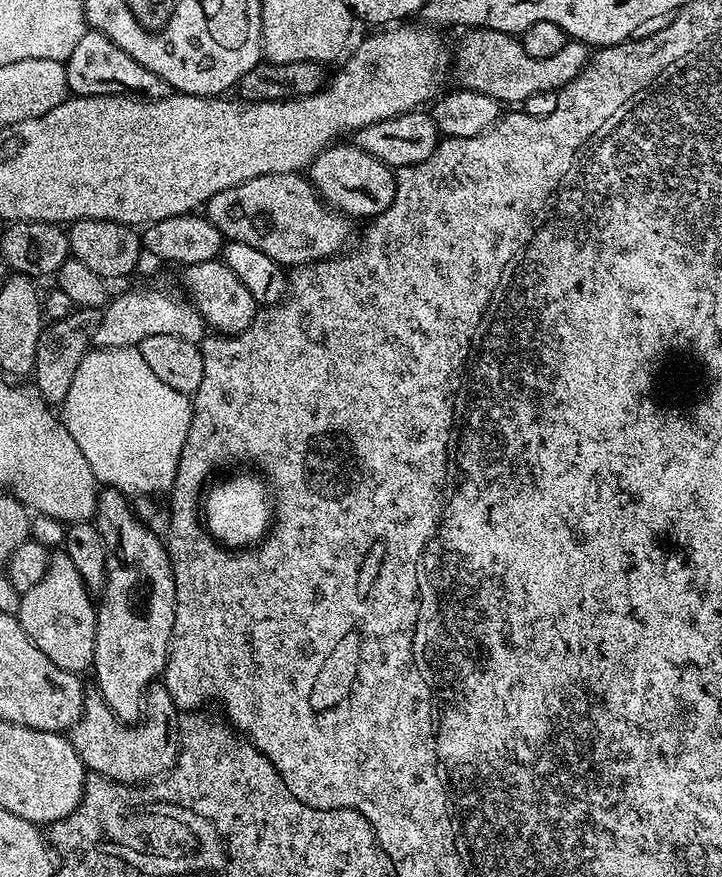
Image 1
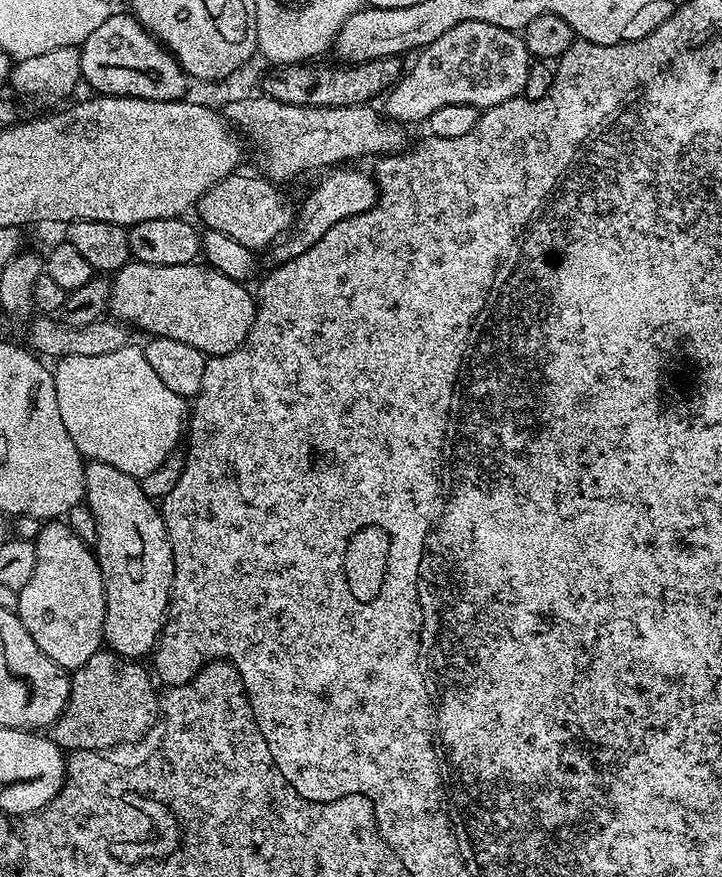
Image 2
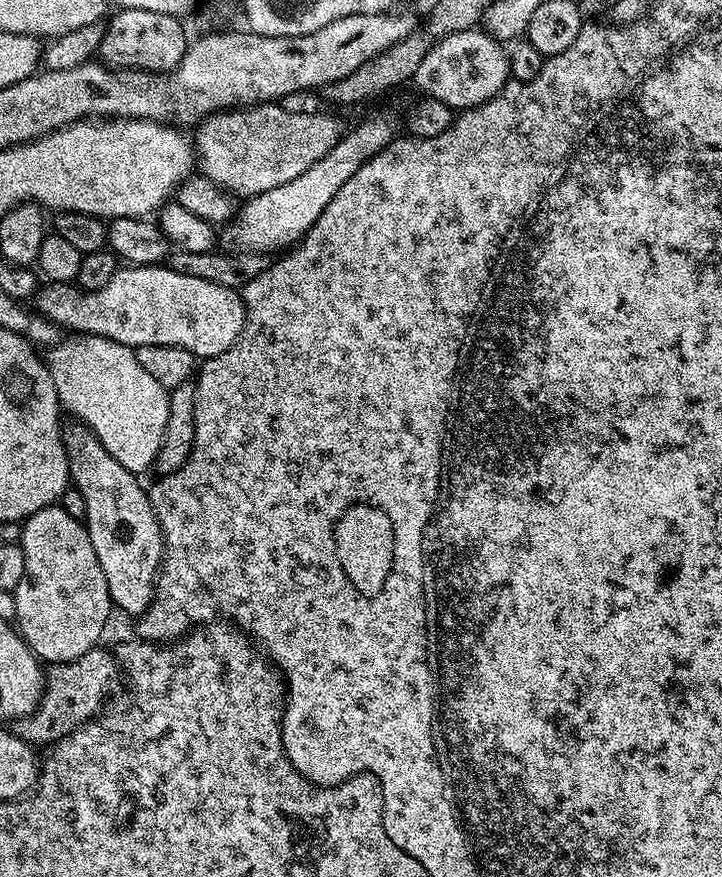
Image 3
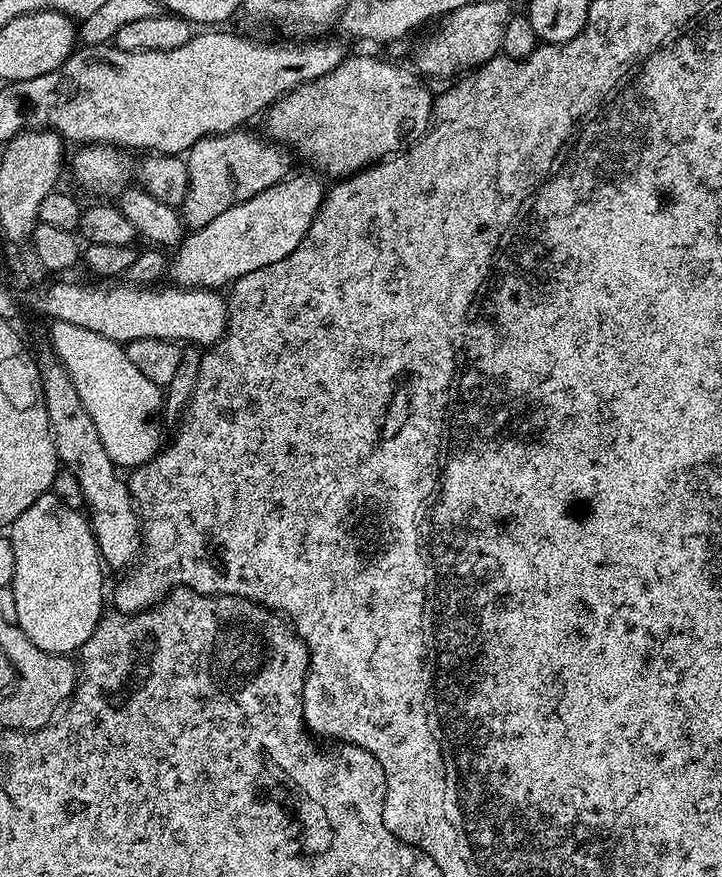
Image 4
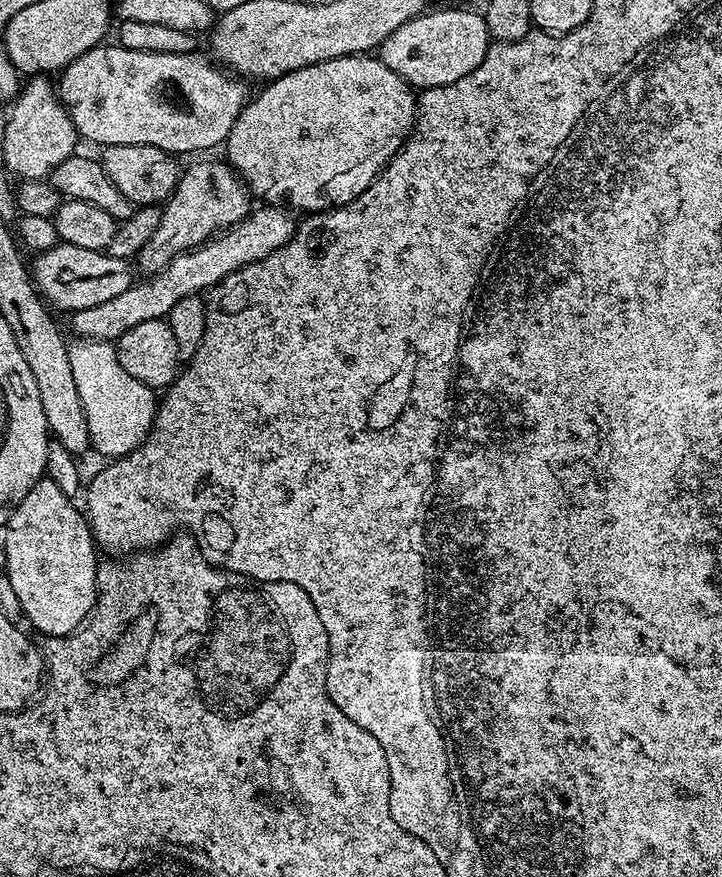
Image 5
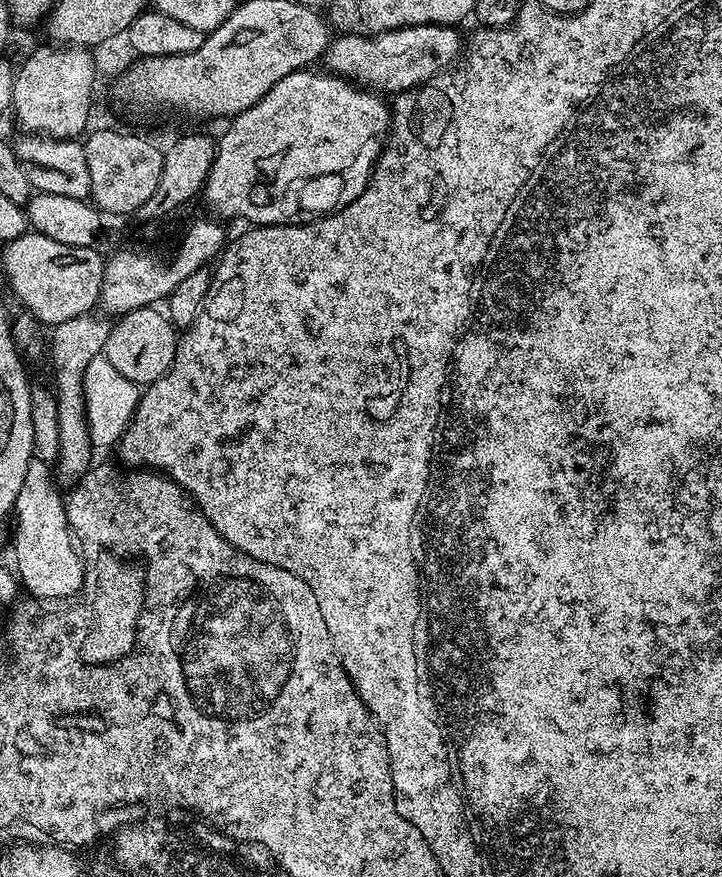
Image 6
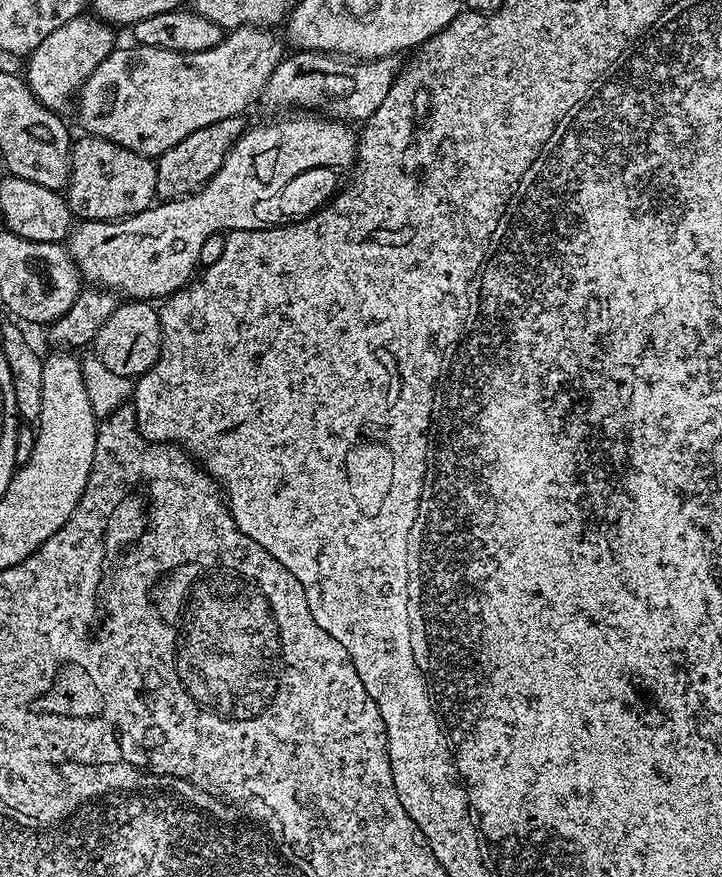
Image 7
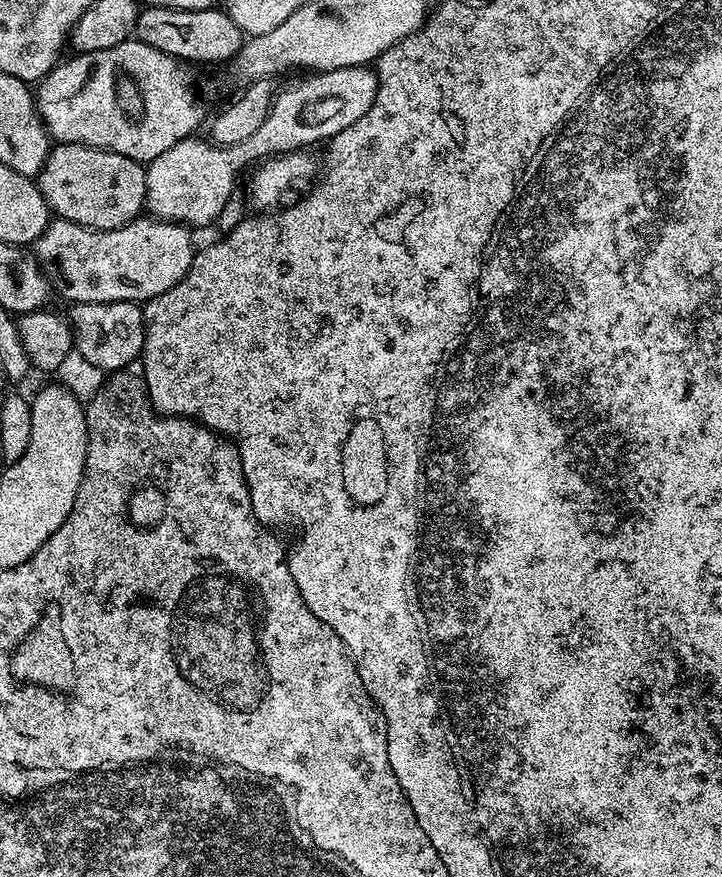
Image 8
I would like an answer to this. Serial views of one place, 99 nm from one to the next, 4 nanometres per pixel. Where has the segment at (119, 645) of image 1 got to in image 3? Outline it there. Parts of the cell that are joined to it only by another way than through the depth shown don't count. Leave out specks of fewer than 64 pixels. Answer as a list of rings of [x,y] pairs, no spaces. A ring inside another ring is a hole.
[[[79,422],[68,423],[62,428],[68,479],[71,487],[76,488],[86,501],[84,520],[98,563],[106,576],[110,598],[117,609],[121,608],[131,618],[139,618],[152,605],[156,595],[156,577],[160,571],[160,562],[164,559],[164,534],[160,531],[160,523],[152,509],[145,485],[140,485],[141,477],[126,470],[126,466],[122,466],[122,462],[118,462],[118,458],[114,458],[114,454],[110,454],[102,442],[98,442],[96,435],[87,426]]]

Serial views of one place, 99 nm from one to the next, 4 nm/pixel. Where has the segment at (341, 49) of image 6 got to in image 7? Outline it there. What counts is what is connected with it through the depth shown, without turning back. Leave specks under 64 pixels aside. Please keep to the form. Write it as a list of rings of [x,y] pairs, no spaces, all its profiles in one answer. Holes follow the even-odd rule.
[[[295,51],[275,67],[270,81],[264,87],[261,105],[276,110],[288,106],[306,106],[308,110],[326,112],[345,122],[369,120],[382,106],[390,86],[394,86],[396,73],[402,64],[396,56],[383,56],[377,60],[347,62],[343,57],[324,52]]]

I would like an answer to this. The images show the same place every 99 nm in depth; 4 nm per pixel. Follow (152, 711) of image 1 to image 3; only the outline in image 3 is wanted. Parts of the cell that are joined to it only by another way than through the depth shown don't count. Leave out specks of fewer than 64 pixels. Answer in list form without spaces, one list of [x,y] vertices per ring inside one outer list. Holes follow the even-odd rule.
[[[103,646],[92,648],[73,661],[53,663],[44,677],[44,693],[39,708],[31,716],[15,721],[10,731],[33,746],[51,746],[58,743],[74,730],[101,715],[109,699],[108,691],[116,680],[116,672],[118,676],[115,655],[111,651],[107,652]]]

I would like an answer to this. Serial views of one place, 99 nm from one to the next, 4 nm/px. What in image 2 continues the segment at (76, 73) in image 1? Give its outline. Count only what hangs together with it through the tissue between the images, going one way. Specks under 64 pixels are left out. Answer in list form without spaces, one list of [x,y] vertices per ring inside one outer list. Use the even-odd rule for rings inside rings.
[[[117,11],[106,18],[106,22],[79,46],[83,83],[102,96],[133,96],[154,102],[185,99],[189,95],[188,73],[172,53],[137,22],[135,16],[124,12]]]

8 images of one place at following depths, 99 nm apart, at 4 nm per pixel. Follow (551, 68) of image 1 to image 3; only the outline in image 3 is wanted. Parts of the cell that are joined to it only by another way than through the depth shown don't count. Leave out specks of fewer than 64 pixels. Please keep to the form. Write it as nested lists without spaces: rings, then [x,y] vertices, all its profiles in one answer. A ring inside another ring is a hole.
[[[479,27],[442,38],[422,58],[414,85],[429,100],[437,100],[454,110],[477,108],[504,89],[512,74],[510,52],[501,41]],[[376,112],[362,121],[357,128],[343,133],[340,141],[326,154],[326,158],[318,158],[310,170],[298,174],[291,182],[283,186],[274,186],[274,190],[266,190],[257,196],[249,196],[239,205],[238,211],[231,221],[223,225],[218,240],[225,249],[238,252],[275,253],[275,248],[288,250],[303,240],[305,234],[318,222],[322,210],[330,206],[330,198],[342,190],[345,182],[364,165],[374,154],[378,154],[397,139],[402,120],[392,112]]]

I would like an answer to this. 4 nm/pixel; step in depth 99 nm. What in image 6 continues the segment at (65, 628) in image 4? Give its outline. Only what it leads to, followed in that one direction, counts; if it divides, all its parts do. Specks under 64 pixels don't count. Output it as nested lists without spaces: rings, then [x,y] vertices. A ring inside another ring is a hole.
[[[33,457],[27,464],[26,479],[18,492],[13,508],[16,524],[14,526],[14,568],[23,589],[35,599],[64,598],[79,593],[84,584],[83,557],[77,552],[74,537],[68,524],[67,505],[60,496],[51,476],[51,467],[41,459]]]

